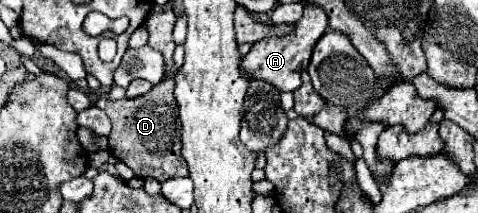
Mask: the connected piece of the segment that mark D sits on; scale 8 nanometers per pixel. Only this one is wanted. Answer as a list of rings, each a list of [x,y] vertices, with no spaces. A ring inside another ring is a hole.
[[[171,77],[163,79],[155,85],[147,95],[135,99],[101,99],[101,107],[111,119],[111,133],[109,133],[109,149],[111,153],[123,161],[133,173],[141,179],[157,179],[165,183],[173,177],[187,177],[187,165],[181,157],[181,123],[179,123],[179,109],[173,95],[175,81]]]

